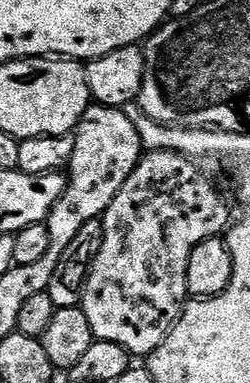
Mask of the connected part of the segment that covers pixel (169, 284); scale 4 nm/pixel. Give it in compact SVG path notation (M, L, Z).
M171 149L145 152L102 218L102 251L98 251L92 270L88 272L82 308L86 319L90 319L95 340L118 343L136 359L147 359L167 339L184 314L184 306L190 300L190 257L196 245L221 236L230 225L227 199L192 161L195 160L191 156Z

